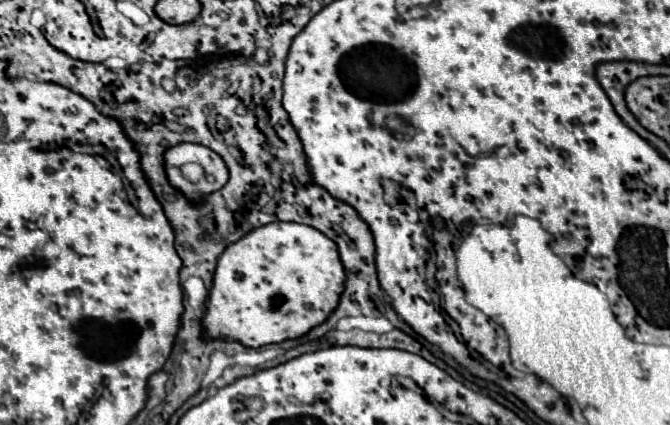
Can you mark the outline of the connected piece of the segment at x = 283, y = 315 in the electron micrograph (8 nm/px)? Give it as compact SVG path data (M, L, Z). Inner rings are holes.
M272 222L272 224L266 224L266 226L260 226L260 228L254 228L250 230L248 234L244 234L238 242L230 244L220 260L218 260L218 266L216 266L216 274L214 274L214 284L212 284L212 290L210 290L210 296L208 296L208 308L204 312L204 318L202 318L202 328L204 328L204 338L206 340L236 340L240 344L244 344L246 348L260 348L260 346L266 346L266 344L278 344L278 342L284 342L284 340L296 340L296 338L302 338L306 336L312 328L320 326L340 304L340 296L344 292L344 284L346 284L346 272L344 272L344 266L342 266L342 260L340 260L340 254L338 254L338 248L336 244L324 236L320 230L312 228L312 226L306 226L306 224L296 224L296 222Z

